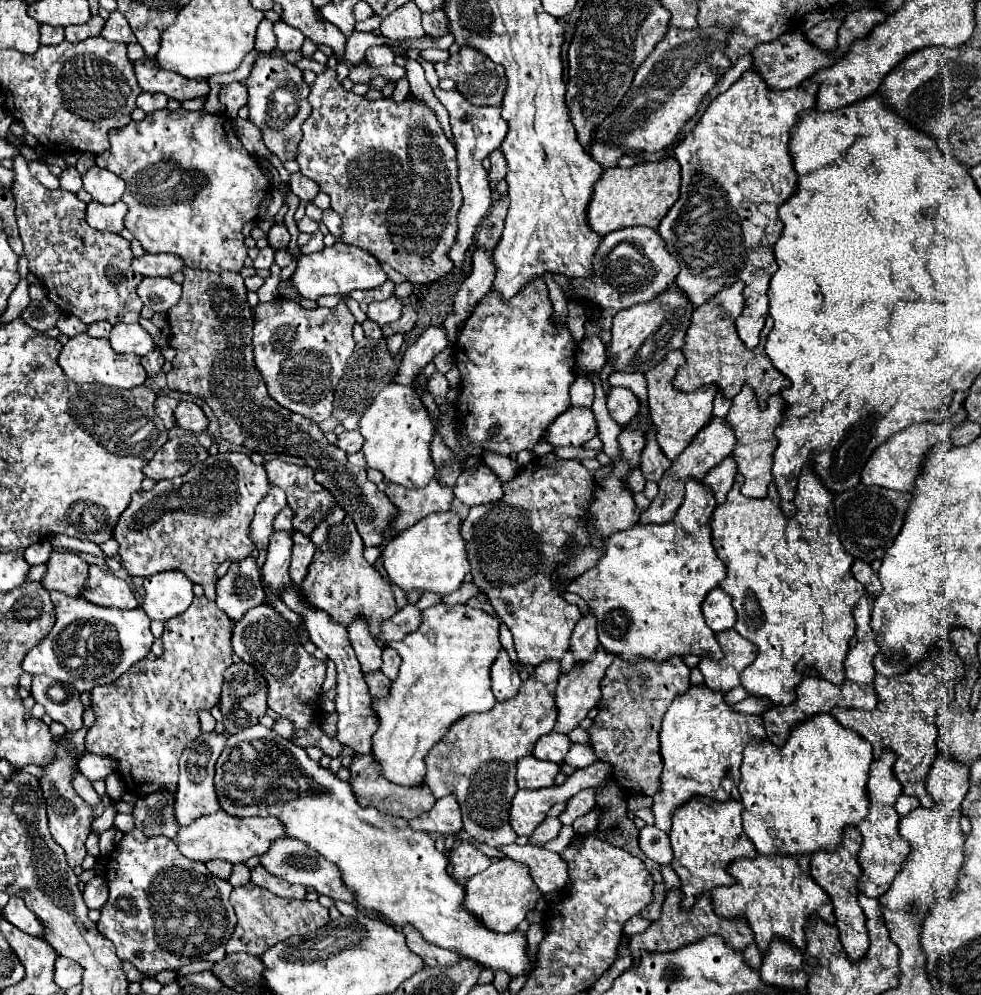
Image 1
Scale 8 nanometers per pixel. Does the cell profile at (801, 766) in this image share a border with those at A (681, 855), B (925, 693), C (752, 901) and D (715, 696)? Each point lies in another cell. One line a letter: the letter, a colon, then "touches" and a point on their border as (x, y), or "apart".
A: touches (744, 830)
B: touches (854, 731)
C: touches (784, 854)
D: touches (742, 762)

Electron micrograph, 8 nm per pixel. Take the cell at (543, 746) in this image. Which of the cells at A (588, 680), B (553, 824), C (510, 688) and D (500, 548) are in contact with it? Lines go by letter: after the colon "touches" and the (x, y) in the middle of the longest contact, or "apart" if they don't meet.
A: touches (560, 732)
B: apart
C: apart
D: apart

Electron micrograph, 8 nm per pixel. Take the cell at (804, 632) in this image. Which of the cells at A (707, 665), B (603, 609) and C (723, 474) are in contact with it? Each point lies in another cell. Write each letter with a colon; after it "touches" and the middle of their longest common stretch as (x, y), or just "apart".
A: touches (756, 652)
B: touches (716, 548)
C: touches (728, 490)

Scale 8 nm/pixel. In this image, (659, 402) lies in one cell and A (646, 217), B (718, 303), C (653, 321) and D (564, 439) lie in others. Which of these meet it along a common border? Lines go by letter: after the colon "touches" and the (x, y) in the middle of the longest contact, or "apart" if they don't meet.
A: apart
B: touches (693, 389)
C: touches (662, 359)
D: apart

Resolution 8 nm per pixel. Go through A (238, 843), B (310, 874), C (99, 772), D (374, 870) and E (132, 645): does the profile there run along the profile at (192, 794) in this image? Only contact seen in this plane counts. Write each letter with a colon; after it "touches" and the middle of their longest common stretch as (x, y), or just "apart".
A: touches (199, 817)
B: apart
C: apart
D: touches (214, 773)
E: apart

